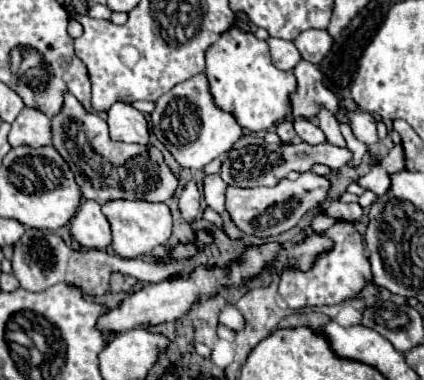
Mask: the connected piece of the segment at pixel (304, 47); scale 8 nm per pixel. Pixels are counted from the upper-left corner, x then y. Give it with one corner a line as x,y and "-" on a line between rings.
308,29
300,33
300,37
294,41
296,49
300,51
302,59
310,63
320,63
328,49
332,47
332,37
328,37
328,31
324,29

